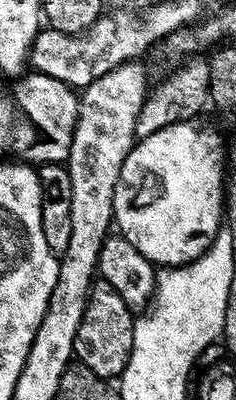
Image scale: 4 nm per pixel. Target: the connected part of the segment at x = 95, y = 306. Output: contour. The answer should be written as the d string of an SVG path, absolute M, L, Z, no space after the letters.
M101 278L95 279L90 286L90 295L86 297L82 321L76 330L74 355L77 363L88 366L92 374L107 382L121 377L124 366L128 366L128 358L132 354L135 319L135 313L124 302L124 298L116 294L111 284Z

